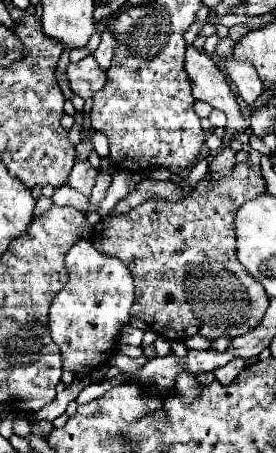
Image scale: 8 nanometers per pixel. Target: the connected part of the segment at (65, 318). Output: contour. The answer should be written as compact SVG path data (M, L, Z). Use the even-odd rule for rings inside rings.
M87 239L75 243L65 261L69 281L51 303L49 331L53 343L61 349L63 371L81 377L111 359L119 331L131 319L129 311L135 301L133 277L119 259L101 255Z

